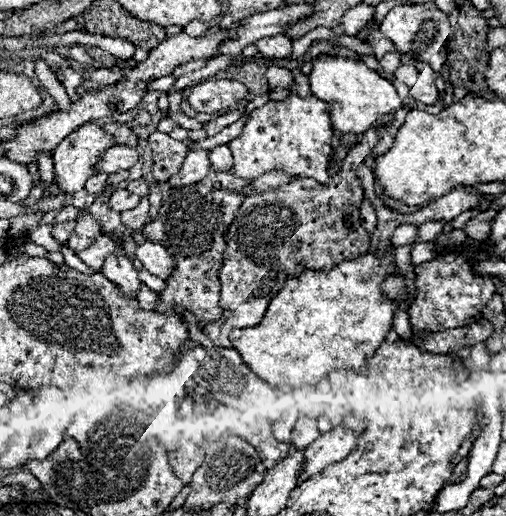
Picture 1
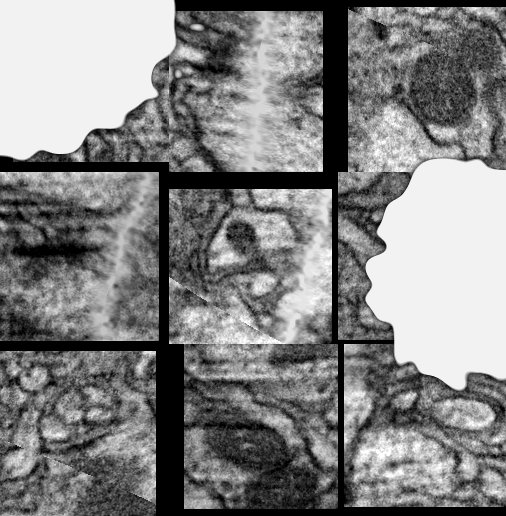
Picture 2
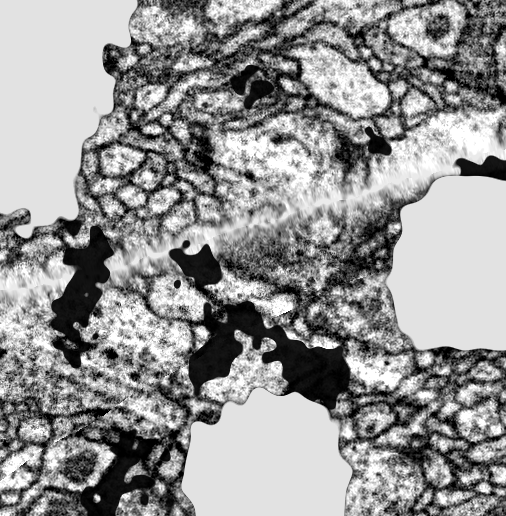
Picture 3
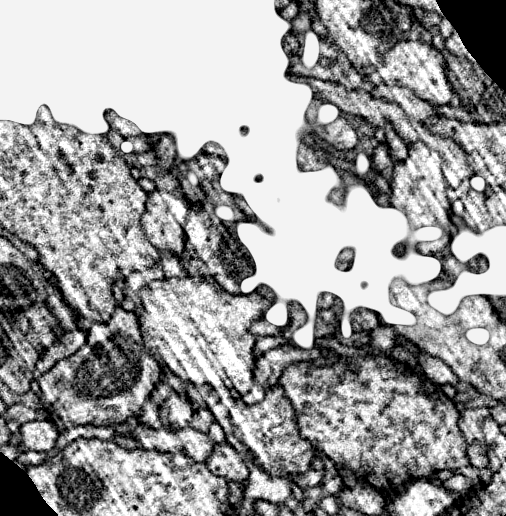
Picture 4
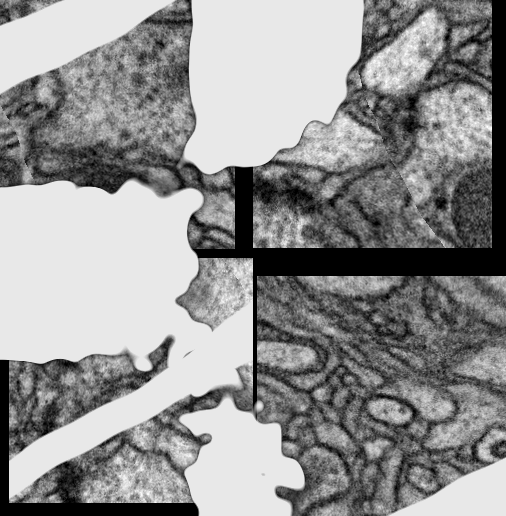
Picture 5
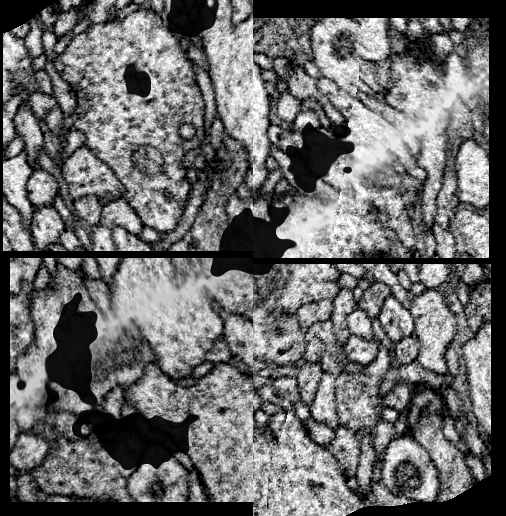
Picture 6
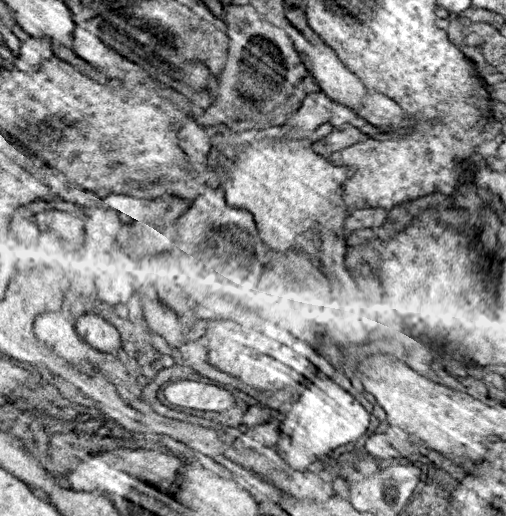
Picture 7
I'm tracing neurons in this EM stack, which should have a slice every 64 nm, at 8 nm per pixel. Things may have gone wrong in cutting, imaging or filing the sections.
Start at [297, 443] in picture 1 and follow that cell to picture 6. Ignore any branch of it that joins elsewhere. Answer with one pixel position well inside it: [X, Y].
[69, 241]

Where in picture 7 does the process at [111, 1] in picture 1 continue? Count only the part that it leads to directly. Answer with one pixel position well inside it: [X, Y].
[69, 446]

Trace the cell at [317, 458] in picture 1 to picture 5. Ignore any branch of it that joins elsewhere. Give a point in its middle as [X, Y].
[143, 433]

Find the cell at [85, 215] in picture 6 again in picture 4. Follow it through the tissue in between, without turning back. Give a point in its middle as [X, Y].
[220, 410]

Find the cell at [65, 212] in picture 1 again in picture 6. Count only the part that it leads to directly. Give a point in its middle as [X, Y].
[343, 446]

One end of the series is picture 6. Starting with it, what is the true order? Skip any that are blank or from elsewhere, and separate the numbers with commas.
6, 3, 4, 5, 7, 2, 1

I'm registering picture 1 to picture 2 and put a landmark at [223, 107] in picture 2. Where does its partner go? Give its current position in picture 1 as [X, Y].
[434, 431]

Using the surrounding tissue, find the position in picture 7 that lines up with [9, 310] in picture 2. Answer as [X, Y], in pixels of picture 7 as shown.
[484, 299]

